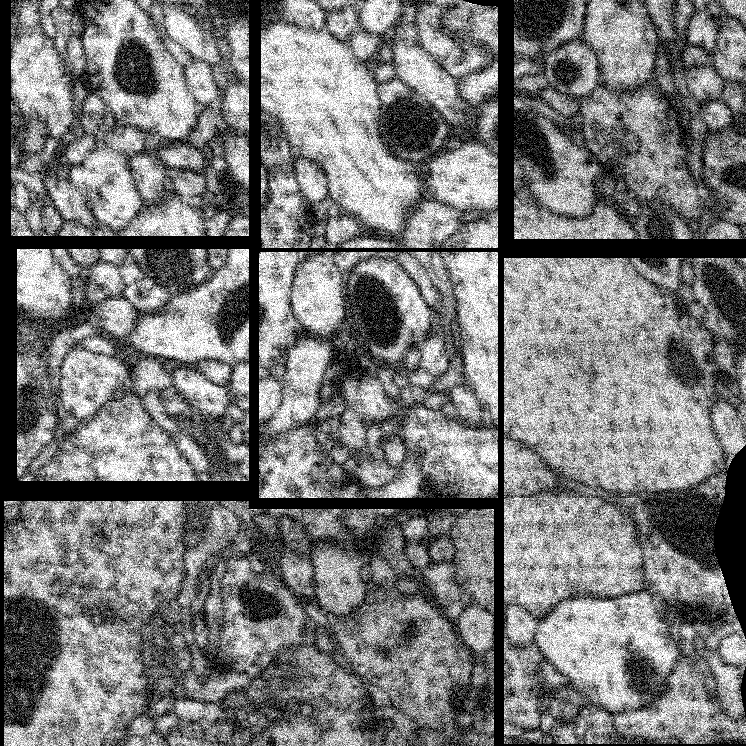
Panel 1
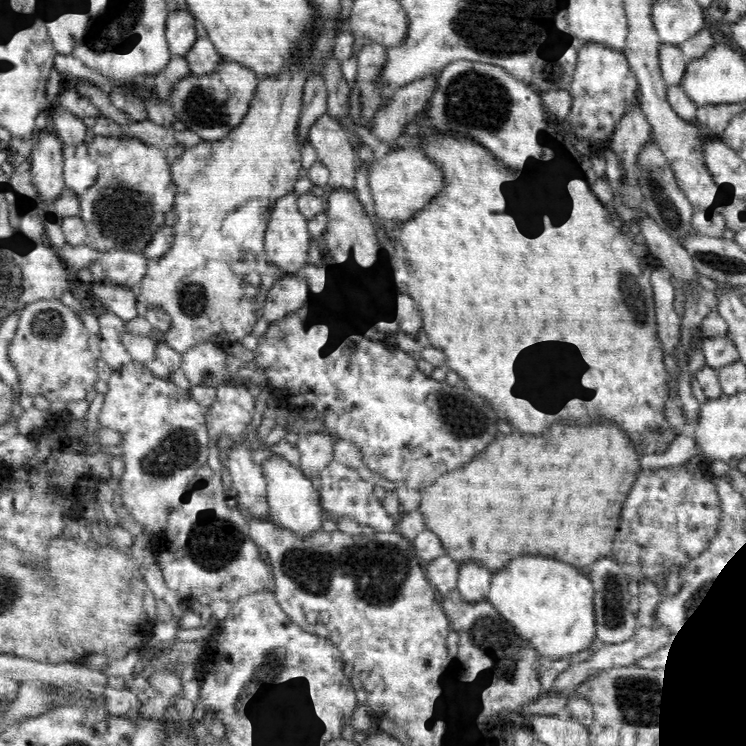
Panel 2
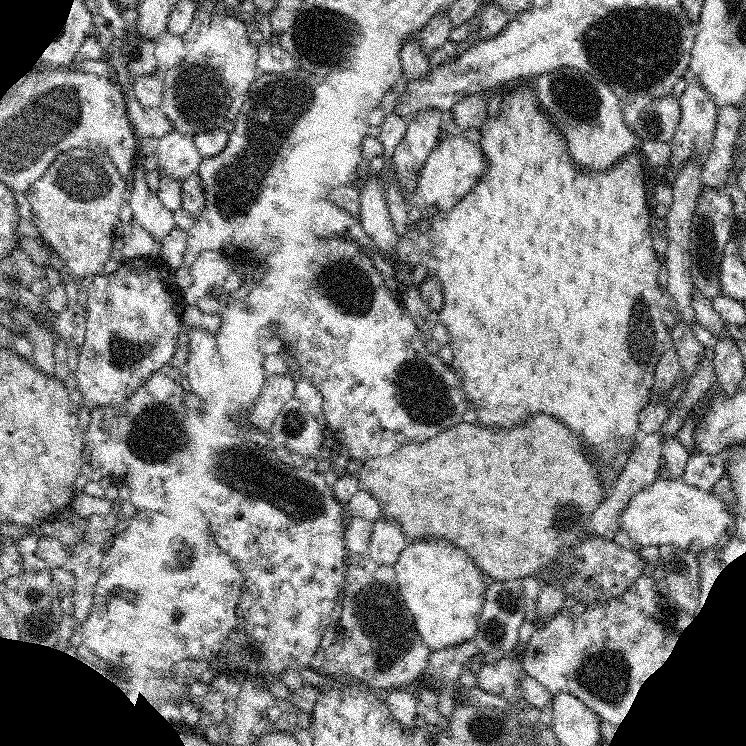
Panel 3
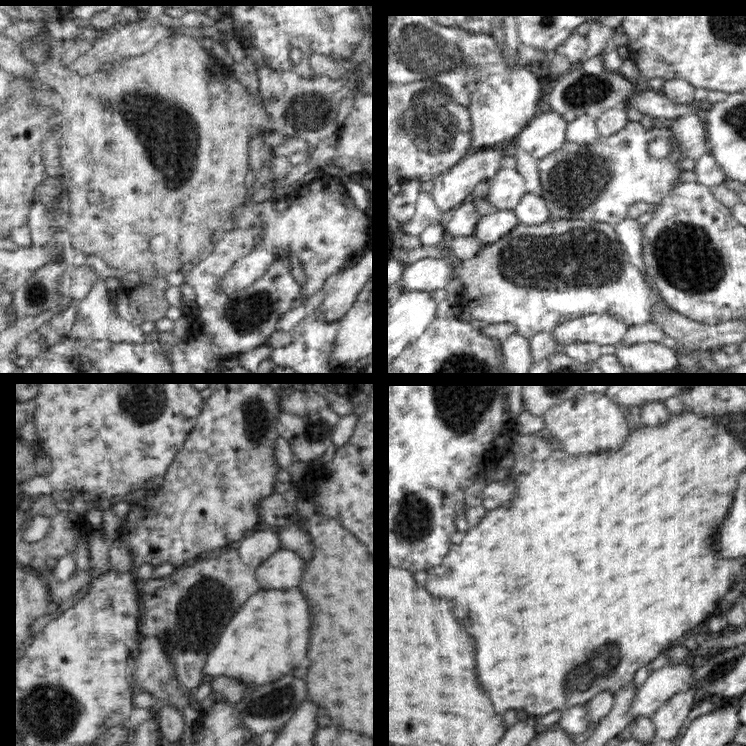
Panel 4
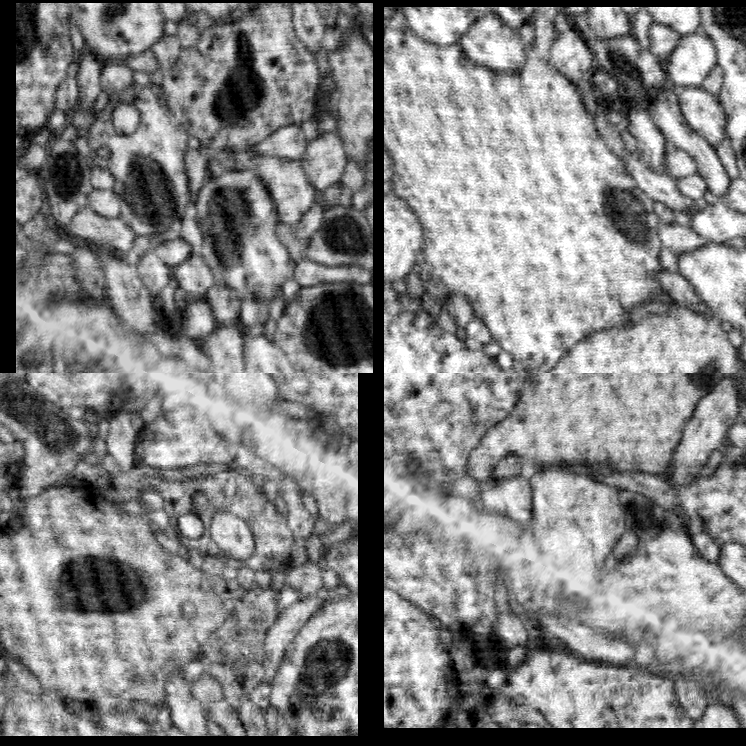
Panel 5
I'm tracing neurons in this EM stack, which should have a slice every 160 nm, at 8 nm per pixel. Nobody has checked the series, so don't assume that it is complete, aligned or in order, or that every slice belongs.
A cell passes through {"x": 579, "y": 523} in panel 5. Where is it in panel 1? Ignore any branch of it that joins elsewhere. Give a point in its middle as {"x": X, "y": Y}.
{"x": 616, "y": 652}

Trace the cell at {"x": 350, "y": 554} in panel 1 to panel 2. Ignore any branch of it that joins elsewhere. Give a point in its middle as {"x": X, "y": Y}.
{"x": 293, "y": 504}

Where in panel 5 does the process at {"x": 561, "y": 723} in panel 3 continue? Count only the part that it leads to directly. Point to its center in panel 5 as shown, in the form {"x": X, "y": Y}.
{"x": 741, "y": 564}

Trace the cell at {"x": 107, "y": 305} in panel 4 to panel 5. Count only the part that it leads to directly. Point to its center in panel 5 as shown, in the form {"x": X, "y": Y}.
{"x": 292, "y": 619}

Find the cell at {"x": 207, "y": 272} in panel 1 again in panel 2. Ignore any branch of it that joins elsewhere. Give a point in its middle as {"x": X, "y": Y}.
{"x": 133, "y": 190}

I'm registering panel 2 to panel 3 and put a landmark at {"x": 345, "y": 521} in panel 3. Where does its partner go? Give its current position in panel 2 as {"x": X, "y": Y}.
{"x": 421, "y": 565}

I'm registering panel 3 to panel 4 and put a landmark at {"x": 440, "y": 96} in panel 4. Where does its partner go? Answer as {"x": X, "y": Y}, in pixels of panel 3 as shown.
{"x": 59, "y": 159}

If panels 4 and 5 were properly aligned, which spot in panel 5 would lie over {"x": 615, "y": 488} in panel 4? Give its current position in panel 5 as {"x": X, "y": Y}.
{"x": 461, "y": 191}

